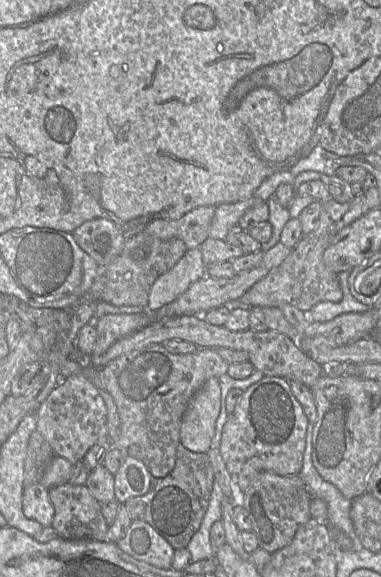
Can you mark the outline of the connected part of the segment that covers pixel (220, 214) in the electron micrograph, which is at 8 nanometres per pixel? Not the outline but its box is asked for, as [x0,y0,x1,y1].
[209,196,263,239]

